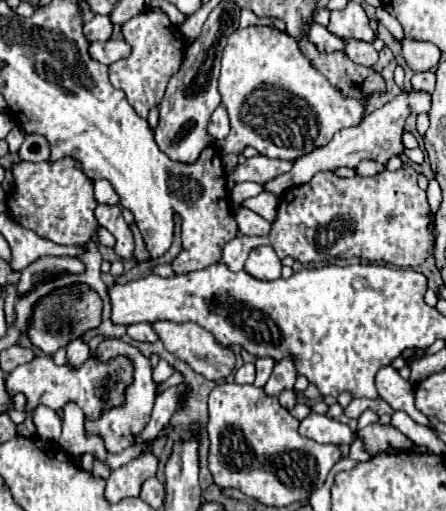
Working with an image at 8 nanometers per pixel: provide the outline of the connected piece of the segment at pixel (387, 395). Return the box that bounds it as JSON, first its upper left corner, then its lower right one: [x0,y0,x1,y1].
[375,366,429,426]

